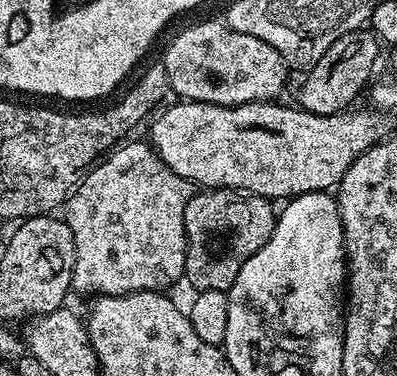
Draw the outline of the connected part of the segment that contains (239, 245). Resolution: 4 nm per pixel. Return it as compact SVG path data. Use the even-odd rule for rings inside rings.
M214 188L212 190L194 191L187 202L183 222L187 234L187 250L193 256L185 256L186 281L193 277L193 260L201 260L201 268L209 264L209 272L213 276L221 276L221 272L229 272L229 276L239 278L239 270L243 270L243 262L251 258L271 238L273 227L277 224L278 213L264 196L246 194L240 190ZM229 192L229 200L225 195ZM229 252L237 252L237 268L221 268L221 264L229 264Z

